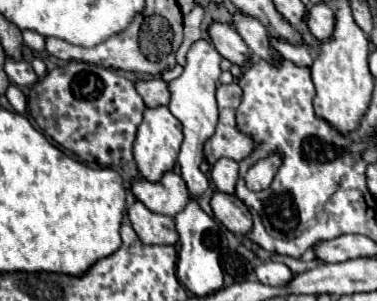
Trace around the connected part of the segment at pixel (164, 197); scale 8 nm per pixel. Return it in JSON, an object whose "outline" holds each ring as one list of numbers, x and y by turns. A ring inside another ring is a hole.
{"outline":[[171,170,159,182,147,182,141,174,135,174,131,178,131,190,151,212,165,216,179,214,191,200,183,178]]}

